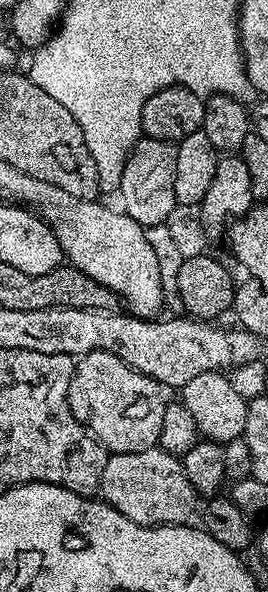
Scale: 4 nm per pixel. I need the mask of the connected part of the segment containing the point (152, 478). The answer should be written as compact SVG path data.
M158 446L145 452L111 454L99 489L102 501L142 526L182 526L190 523L194 514L196 517L201 502L193 484L189 484L189 476L185 476L182 461Z

